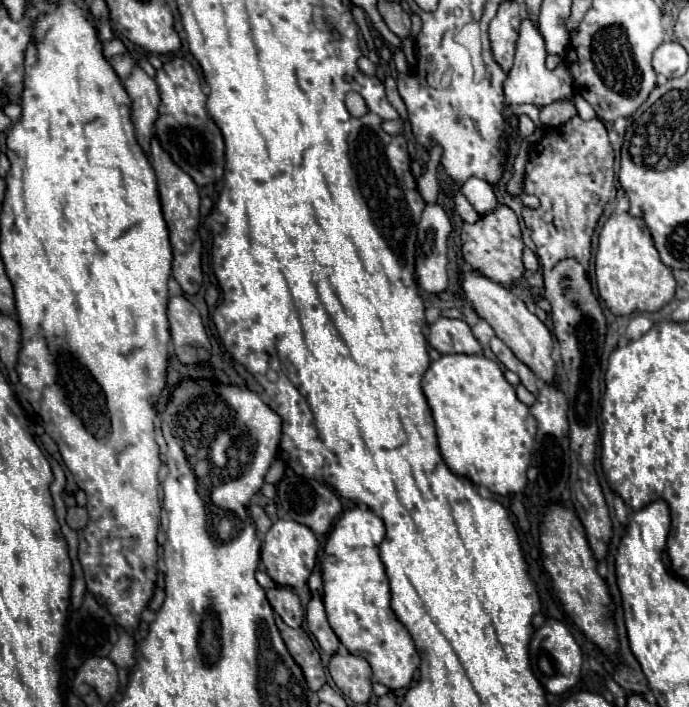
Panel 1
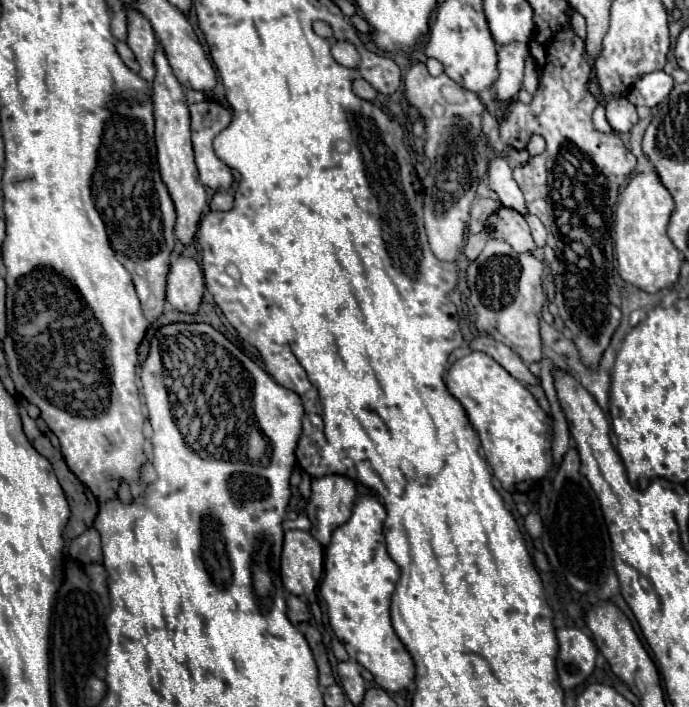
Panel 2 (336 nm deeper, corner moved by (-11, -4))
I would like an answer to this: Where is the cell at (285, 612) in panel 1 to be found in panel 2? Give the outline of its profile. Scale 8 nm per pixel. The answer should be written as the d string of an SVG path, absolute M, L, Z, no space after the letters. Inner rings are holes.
M288 596L286 600L286 606L288 606L288 620L292 624L300 624L300 622L308 622L310 620L310 610L306 606L306 602L298 596Z

